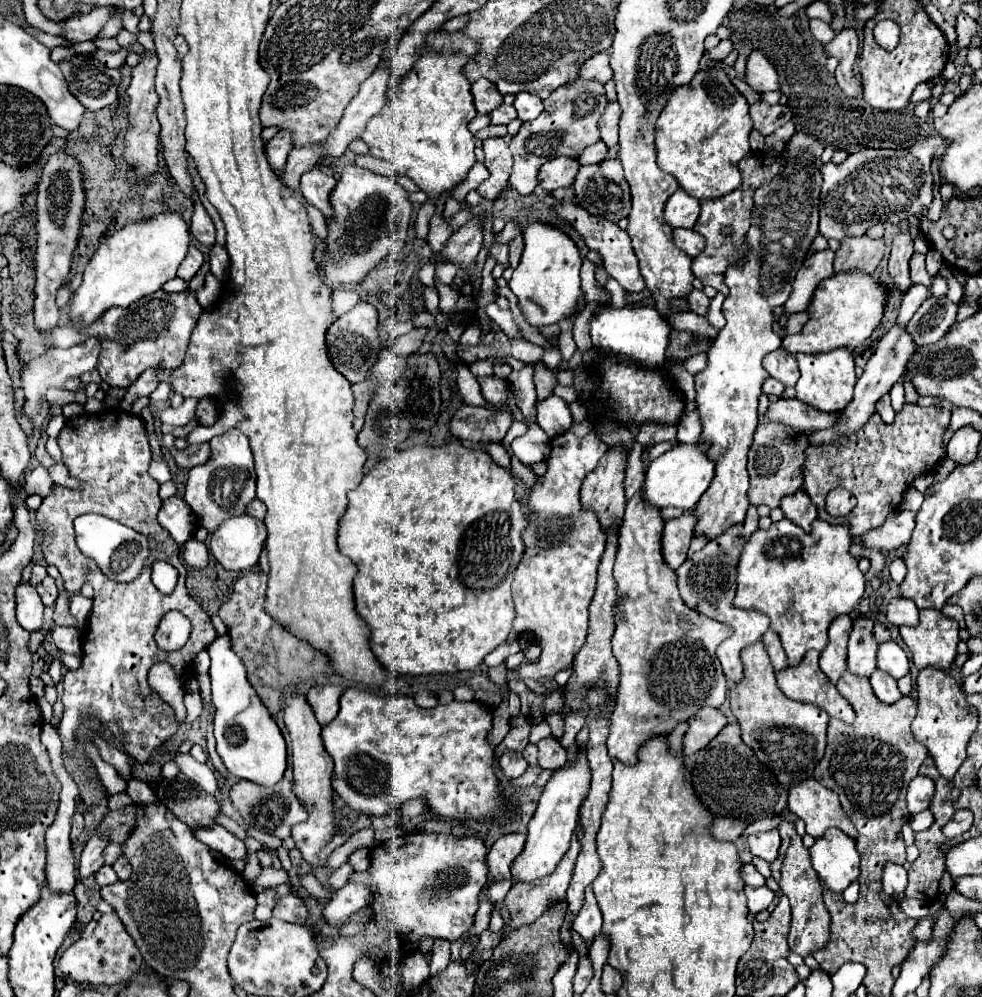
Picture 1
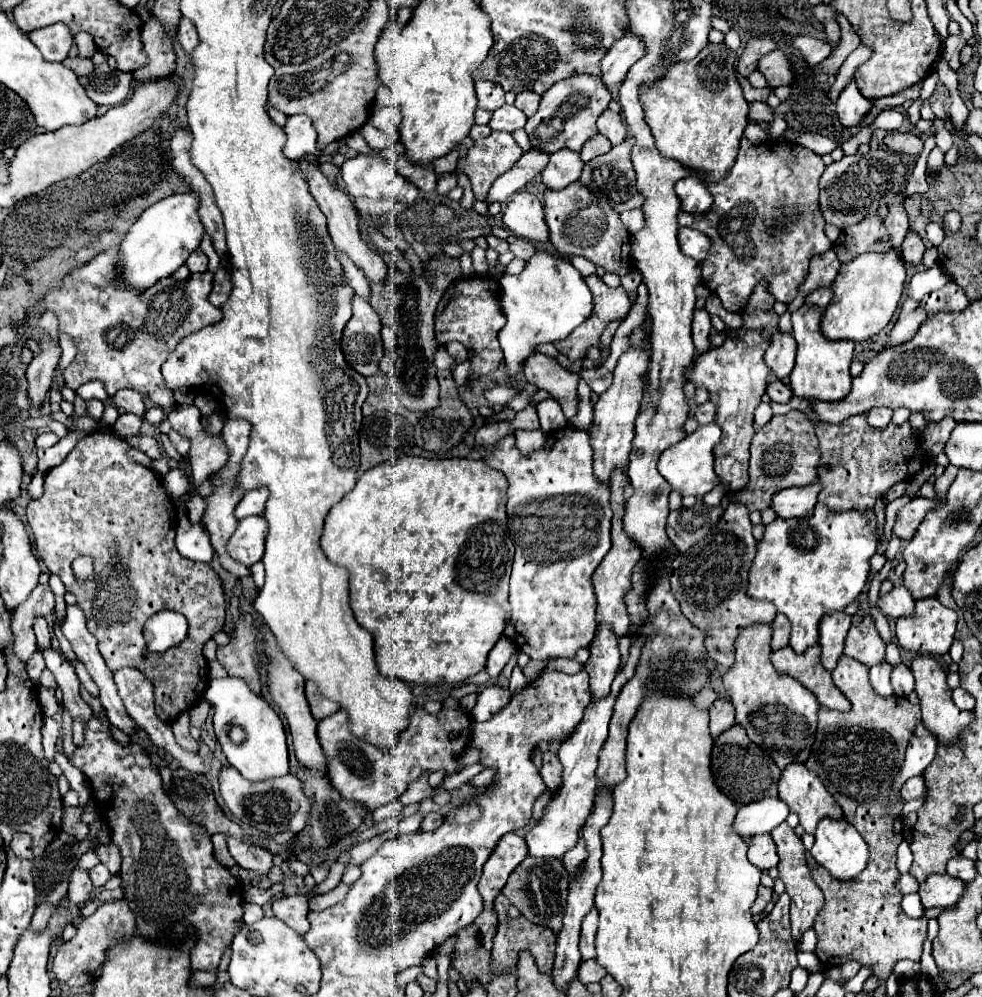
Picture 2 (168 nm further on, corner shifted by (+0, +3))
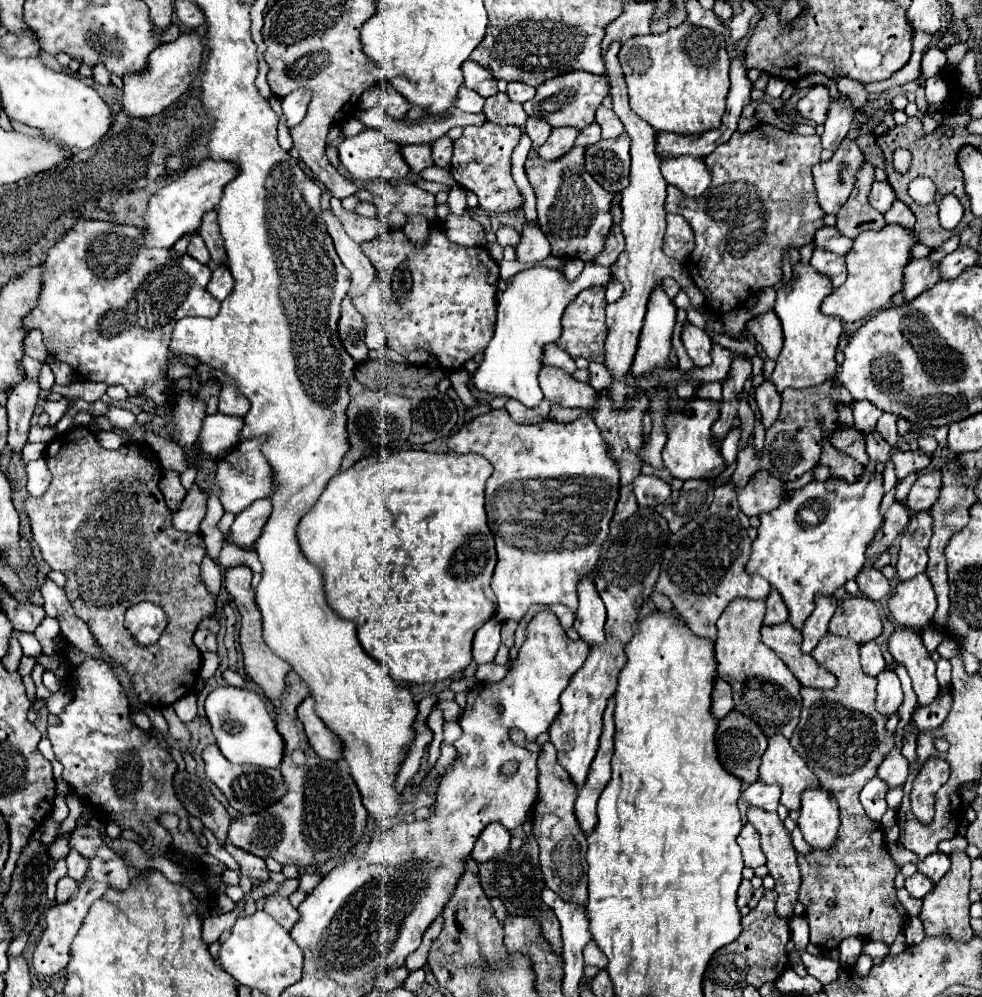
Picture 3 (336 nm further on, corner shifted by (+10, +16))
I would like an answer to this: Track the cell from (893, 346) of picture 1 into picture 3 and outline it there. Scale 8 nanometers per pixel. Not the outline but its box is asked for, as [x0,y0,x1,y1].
[902,258,940,300]

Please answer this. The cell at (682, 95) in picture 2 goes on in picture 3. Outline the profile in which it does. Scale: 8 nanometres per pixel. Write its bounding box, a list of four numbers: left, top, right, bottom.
[620,24,728,134]

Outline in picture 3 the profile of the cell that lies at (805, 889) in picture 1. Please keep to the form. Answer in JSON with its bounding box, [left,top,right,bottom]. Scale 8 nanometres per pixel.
[746,806,800,918]

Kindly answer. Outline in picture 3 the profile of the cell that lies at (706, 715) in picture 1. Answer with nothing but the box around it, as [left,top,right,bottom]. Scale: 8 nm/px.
[712,678,734,718]

